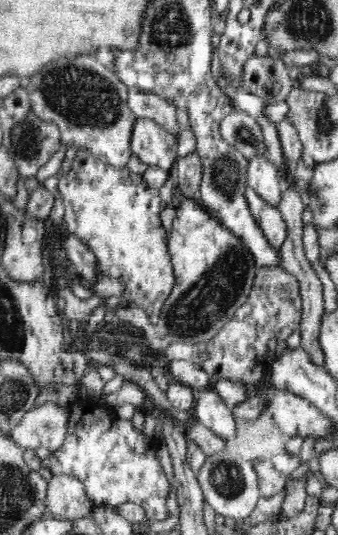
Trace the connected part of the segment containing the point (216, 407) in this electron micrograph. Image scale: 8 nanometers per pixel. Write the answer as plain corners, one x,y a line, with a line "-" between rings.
210,387
196,392
192,414
223,441
236,437
235,417

